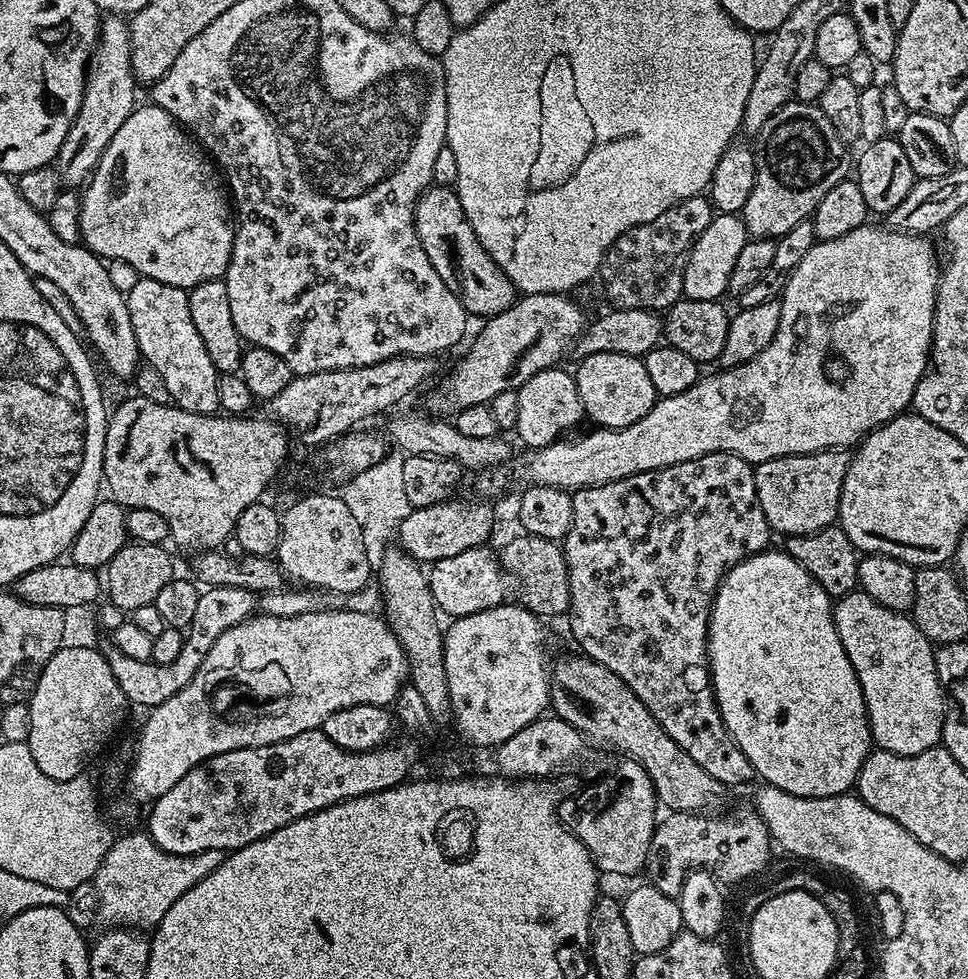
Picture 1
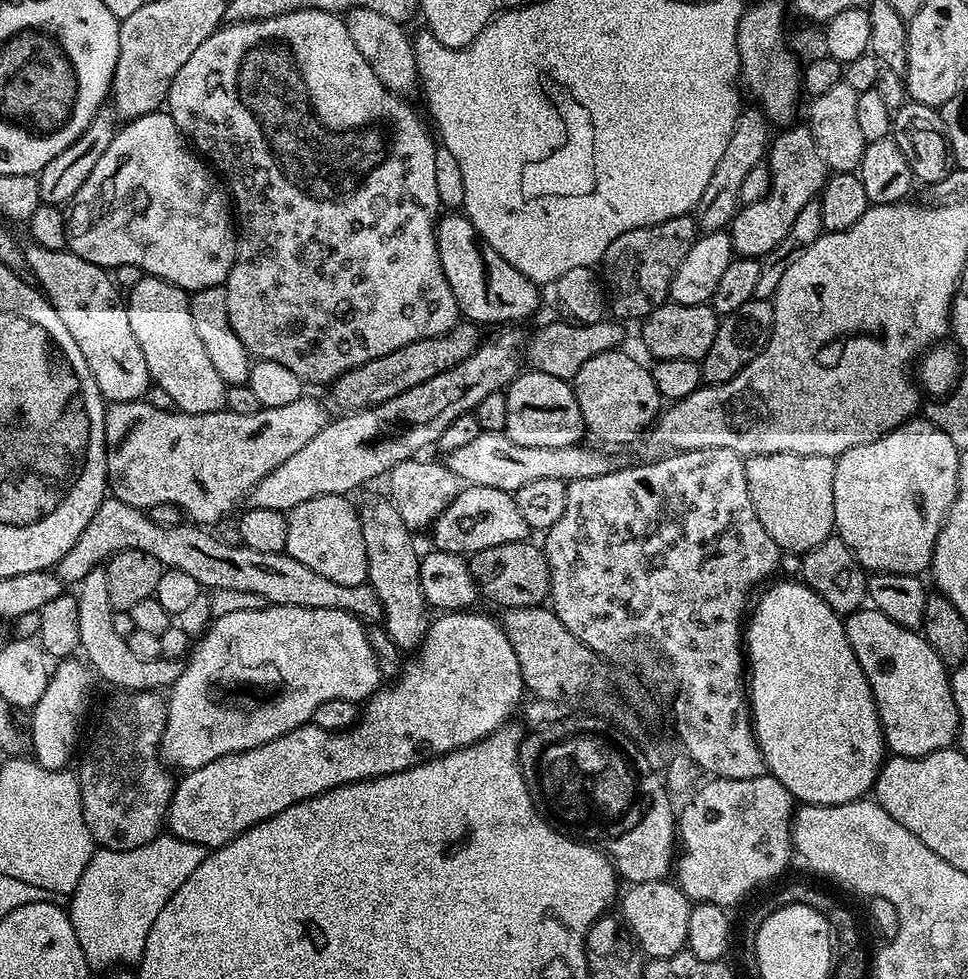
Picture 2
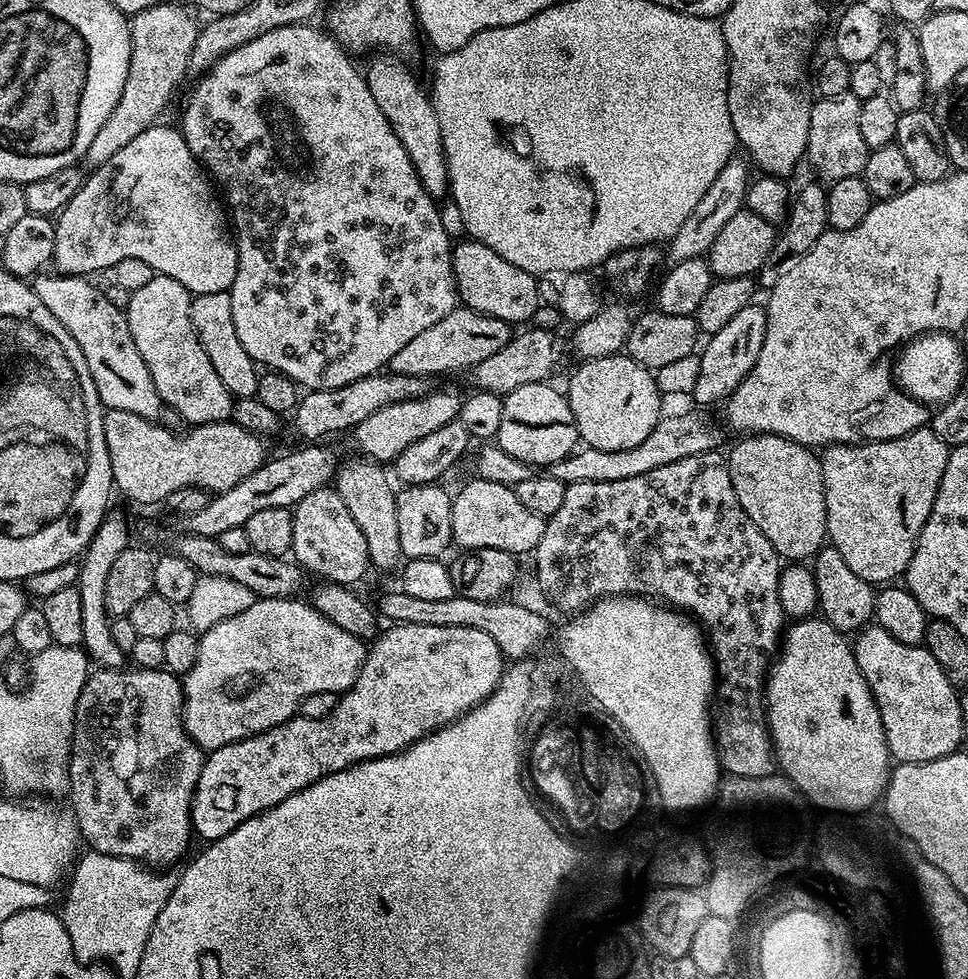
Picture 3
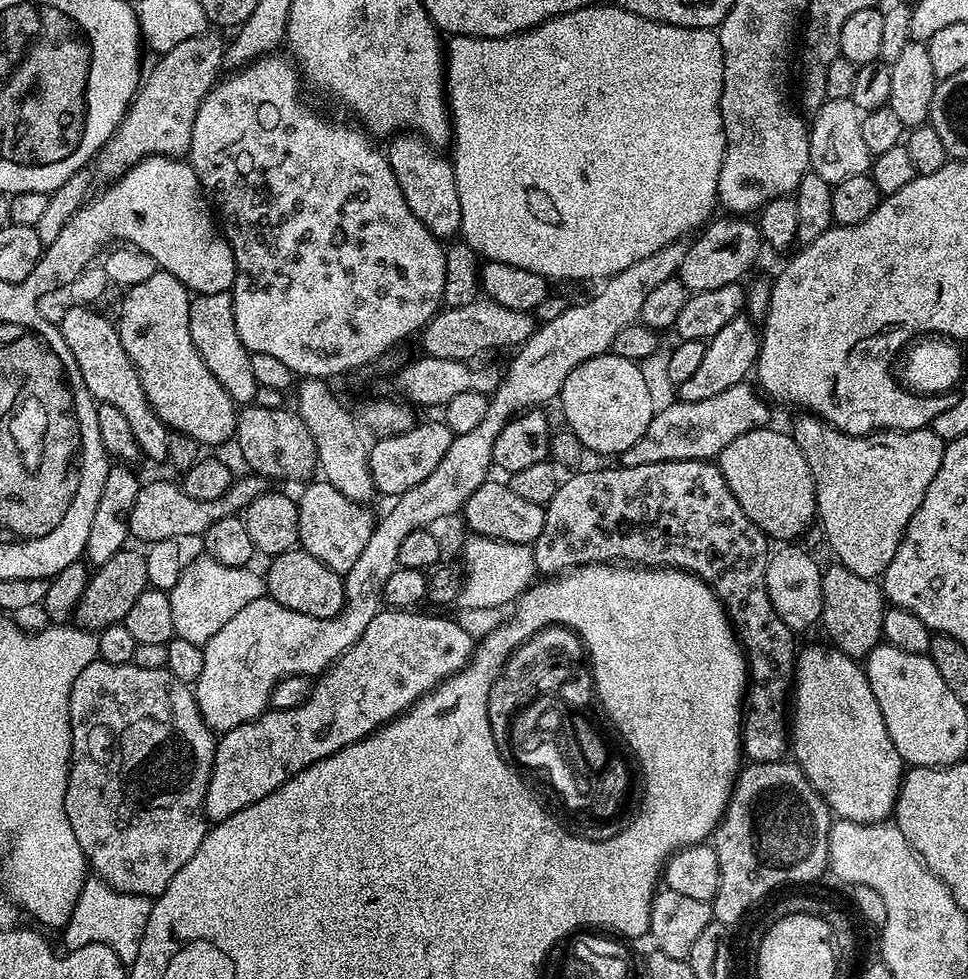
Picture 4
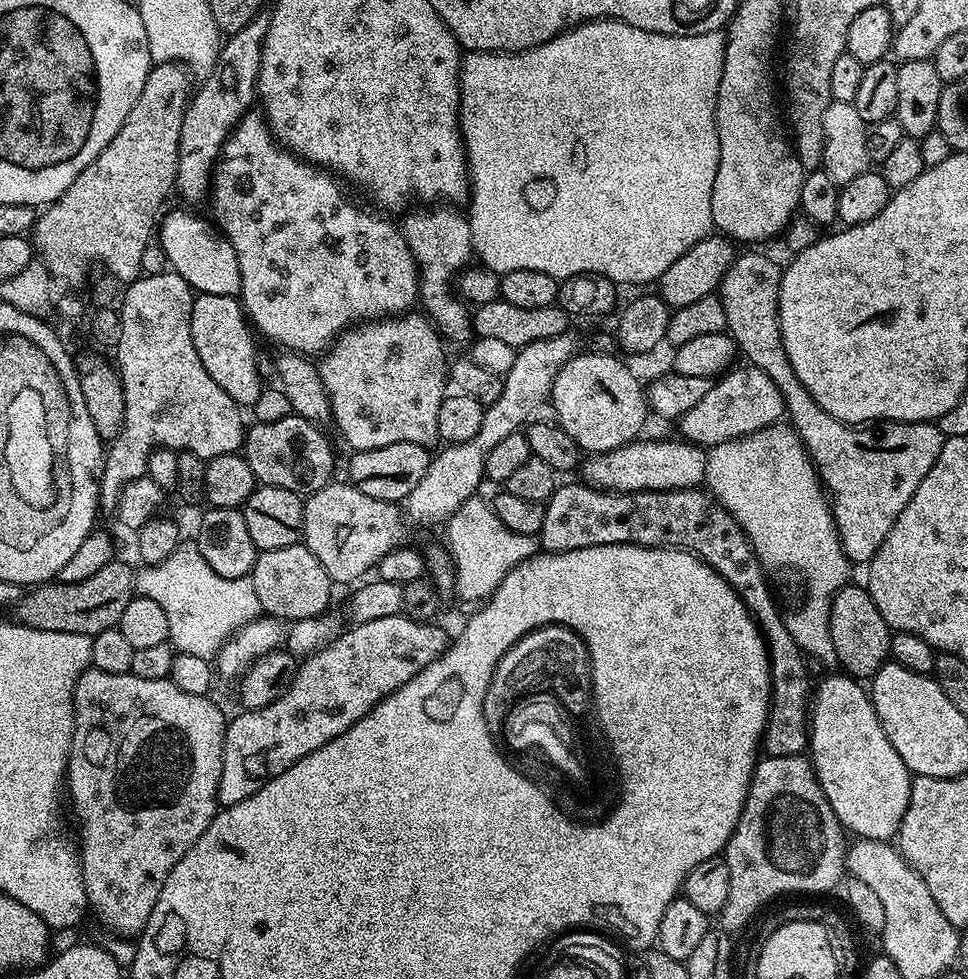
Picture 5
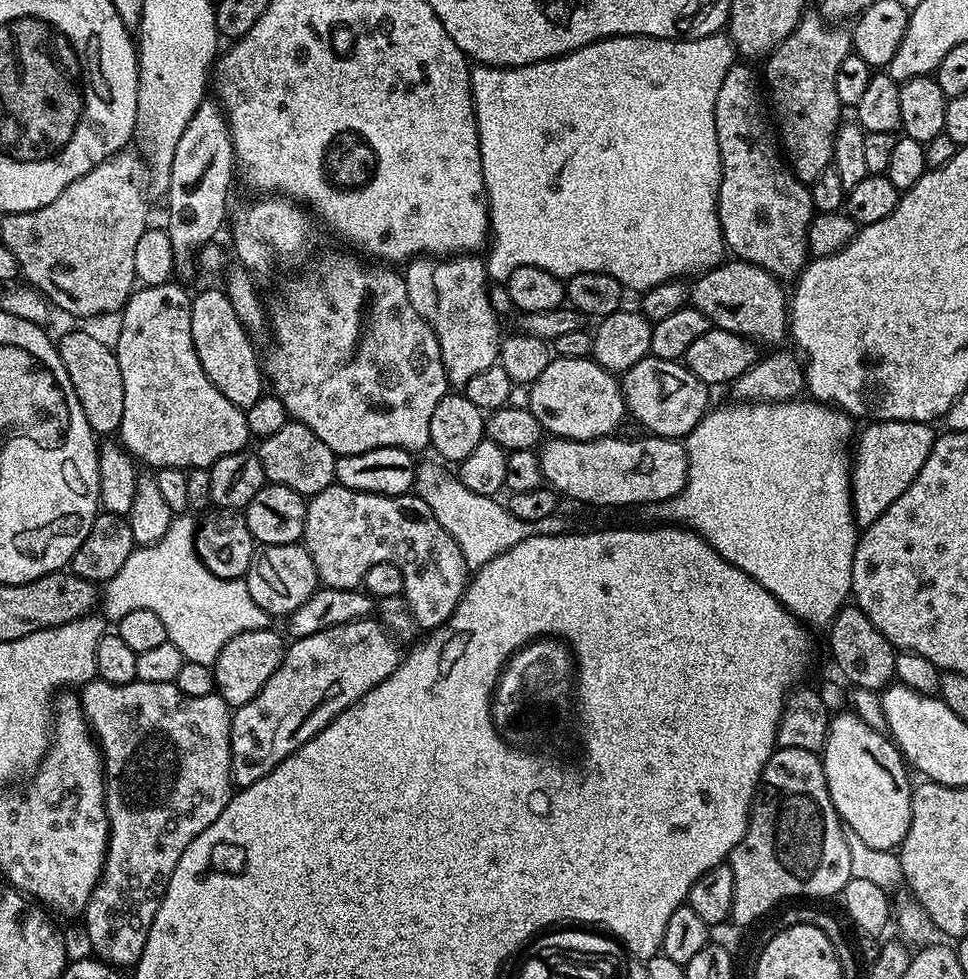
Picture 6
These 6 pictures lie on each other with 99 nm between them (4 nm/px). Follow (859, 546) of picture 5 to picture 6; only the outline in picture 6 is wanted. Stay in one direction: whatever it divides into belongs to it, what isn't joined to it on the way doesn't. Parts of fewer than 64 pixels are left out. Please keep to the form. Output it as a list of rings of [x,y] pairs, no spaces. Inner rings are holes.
[[[734,258],[701,273],[695,280],[689,291],[689,303],[706,314],[713,327],[754,339],[768,348],[783,345],[788,336],[788,296],[777,277],[756,264]],[[878,420],[859,429],[854,440],[854,451],[850,456],[852,469],[852,513],[856,515],[857,525],[873,524],[887,510],[894,498],[902,498],[906,494],[906,486],[918,478],[918,470],[930,458],[930,450],[934,446],[937,433],[932,432],[933,425],[928,422],[914,422],[913,420]]]

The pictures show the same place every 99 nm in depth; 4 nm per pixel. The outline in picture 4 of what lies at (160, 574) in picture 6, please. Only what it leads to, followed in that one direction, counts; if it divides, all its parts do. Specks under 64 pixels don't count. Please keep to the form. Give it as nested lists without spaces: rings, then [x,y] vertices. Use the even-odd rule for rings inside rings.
[[[200,554],[197,560],[189,559],[180,572],[178,582],[174,582],[172,591],[168,593],[170,610],[174,614],[176,636],[186,642],[203,646],[210,638],[214,638],[214,634],[218,634],[218,630],[222,630],[222,626],[226,626],[226,622],[230,622],[230,618],[234,618],[234,614],[238,614],[238,610],[250,606],[250,602],[265,599],[265,577],[261,573],[256,573],[254,569],[255,567],[252,566],[247,568],[222,566],[222,562],[218,562],[213,556],[207,554]]]

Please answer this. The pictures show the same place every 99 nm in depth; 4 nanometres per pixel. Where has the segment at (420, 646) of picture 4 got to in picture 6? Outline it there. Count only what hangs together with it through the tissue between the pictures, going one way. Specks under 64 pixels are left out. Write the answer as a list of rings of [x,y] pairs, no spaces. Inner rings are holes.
[[[375,618],[351,620],[342,626],[330,626],[326,630],[318,630],[318,634],[310,634],[310,638],[292,640],[284,649],[284,657],[270,676],[270,682],[258,690],[250,702],[235,709],[232,714],[232,783],[237,789],[258,782],[258,778],[266,778],[270,770],[274,770],[294,750],[298,750],[314,734],[321,732],[342,710],[346,710],[358,698],[362,698],[378,682],[390,678],[400,665],[402,648],[392,635],[386,631]]]

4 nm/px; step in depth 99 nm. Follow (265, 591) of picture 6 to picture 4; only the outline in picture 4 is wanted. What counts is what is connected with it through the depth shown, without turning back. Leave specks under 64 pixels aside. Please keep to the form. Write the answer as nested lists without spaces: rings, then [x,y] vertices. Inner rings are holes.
[[[301,548],[286,551],[273,557],[265,575],[265,587],[269,597],[287,609],[325,620],[337,616],[344,609],[345,588],[343,577],[313,555]]]

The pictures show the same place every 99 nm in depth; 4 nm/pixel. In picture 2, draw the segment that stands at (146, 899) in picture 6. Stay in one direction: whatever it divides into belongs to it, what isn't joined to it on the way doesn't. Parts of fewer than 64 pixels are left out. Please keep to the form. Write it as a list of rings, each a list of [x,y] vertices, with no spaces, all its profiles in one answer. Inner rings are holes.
[[[121,691],[108,704],[104,712],[104,736],[100,748],[92,748],[88,757],[80,764],[78,777],[81,788],[82,814],[86,826],[95,843],[100,848],[124,851],[150,843],[161,835],[166,824],[168,807],[172,801],[174,776],[162,763],[160,739],[164,726],[168,723],[165,701],[160,692],[125,692]]]

